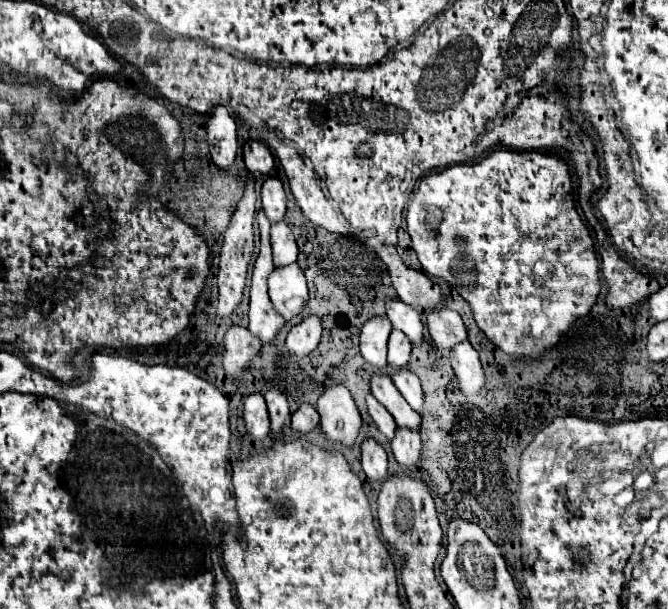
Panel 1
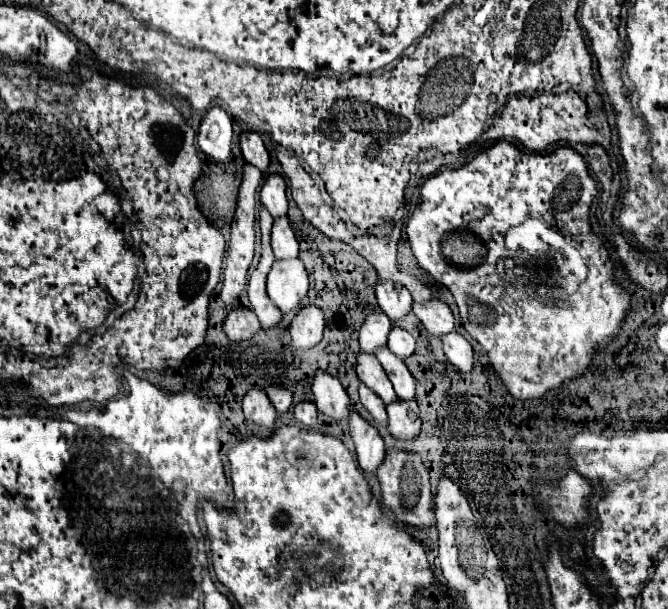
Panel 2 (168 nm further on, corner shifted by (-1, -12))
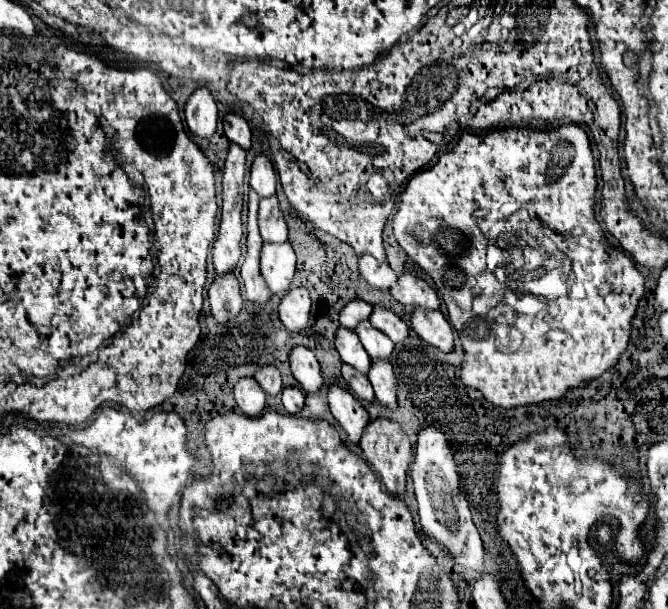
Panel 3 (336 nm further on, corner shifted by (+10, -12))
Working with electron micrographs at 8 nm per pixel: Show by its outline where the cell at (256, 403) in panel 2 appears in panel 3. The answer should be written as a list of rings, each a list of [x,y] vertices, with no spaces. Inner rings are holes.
[[[241,378],[235,384],[235,400],[243,414],[247,416],[261,416],[265,408],[265,392],[257,384],[255,378]]]

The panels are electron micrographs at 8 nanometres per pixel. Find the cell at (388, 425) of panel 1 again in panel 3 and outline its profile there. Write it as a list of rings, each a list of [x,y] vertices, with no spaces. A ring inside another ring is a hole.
[[[343,364],[341,372],[343,372],[343,378],[345,378],[345,382],[349,384],[351,392],[353,392],[359,400],[371,402],[371,400],[375,398],[375,396],[373,396],[371,382],[369,382],[367,376],[361,376],[361,372],[357,372],[355,368],[349,368],[349,364]]]

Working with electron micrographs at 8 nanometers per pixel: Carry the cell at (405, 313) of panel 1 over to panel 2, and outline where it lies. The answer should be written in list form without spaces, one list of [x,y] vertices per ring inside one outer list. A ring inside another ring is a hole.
[[[378,282],[376,284],[376,298],[380,310],[398,324],[402,318],[406,318],[412,310],[412,296],[410,292],[394,282]]]

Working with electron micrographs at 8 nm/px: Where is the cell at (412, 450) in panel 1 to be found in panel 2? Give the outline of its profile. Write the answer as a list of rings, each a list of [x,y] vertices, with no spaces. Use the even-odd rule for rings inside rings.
[[[398,400],[388,408],[388,430],[396,442],[414,442],[420,434],[420,416],[414,402]]]

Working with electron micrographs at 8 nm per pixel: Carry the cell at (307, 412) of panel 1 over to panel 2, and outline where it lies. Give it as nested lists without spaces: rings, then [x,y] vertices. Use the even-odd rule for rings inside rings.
[[[300,402],[294,406],[294,418],[304,426],[304,428],[314,428],[318,424],[318,412],[312,402]]]

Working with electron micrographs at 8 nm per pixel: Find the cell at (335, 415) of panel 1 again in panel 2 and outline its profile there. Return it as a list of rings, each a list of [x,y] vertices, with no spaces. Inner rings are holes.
[[[316,372],[312,392],[316,398],[314,404],[318,406],[320,414],[326,414],[336,422],[346,420],[350,416],[350,410],[352,410],[350,398],[342,388],[342,384],[328,372]]]

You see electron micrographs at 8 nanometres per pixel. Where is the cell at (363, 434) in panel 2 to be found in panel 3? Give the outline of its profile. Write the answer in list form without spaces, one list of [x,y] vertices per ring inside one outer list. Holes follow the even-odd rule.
[[[331,382],[327,388],[329,388],[327,400],[329,400],[329,406],[331,406],[335,420],[343,426],[343,430],[349,434],[349,438],[353,442],[359,442],[361,432],[369,422],[367,410],[363,408],[363,404],[351,392],[343,390],[335,382]]]

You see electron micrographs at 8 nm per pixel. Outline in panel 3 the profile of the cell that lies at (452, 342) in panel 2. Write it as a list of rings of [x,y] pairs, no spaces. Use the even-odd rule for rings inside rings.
[[[413,308],[411,330],[427,344],[441,348],[443,352],[453,350],[453,330],[441,310],[429,312],[427,308]]]

